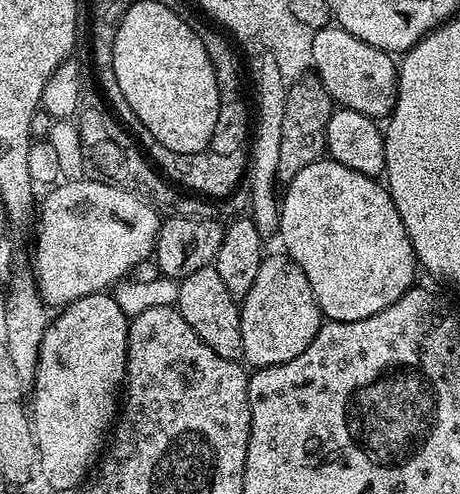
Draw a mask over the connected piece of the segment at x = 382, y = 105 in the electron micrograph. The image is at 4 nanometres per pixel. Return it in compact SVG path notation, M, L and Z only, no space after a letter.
M329 24L312 35L312 65L337 107L362 112L377 120L387 119L396 103L397 63L387 50L379 50L346 32L338 24Z

